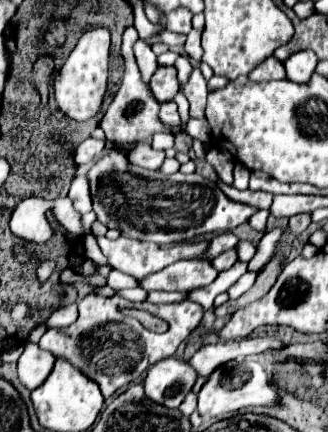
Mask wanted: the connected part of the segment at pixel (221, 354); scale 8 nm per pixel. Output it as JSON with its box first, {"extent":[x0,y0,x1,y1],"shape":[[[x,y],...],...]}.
{"extent":[188,337,286,377],"shape":[[[254,337],[254,339],[228,341],[228,343],[208,343],[208,345],[202,345],[188,363],[194,367],[194,371],[200,377],[208,377],[216,367],[220,367],[240,355],[244,357],[244,355],[252,355],[252,353],[262,353],[270,347],[280,349],[284,345],[286,343],[276,337]]]}

